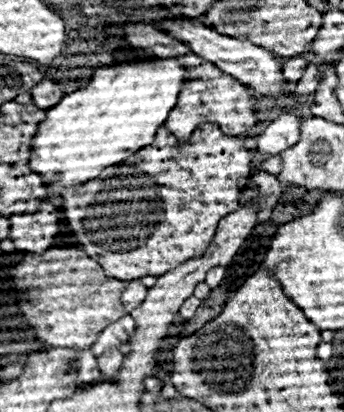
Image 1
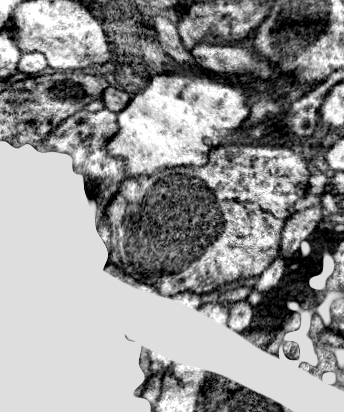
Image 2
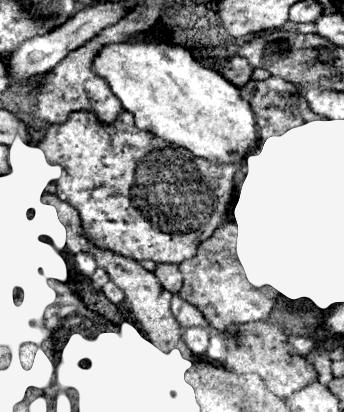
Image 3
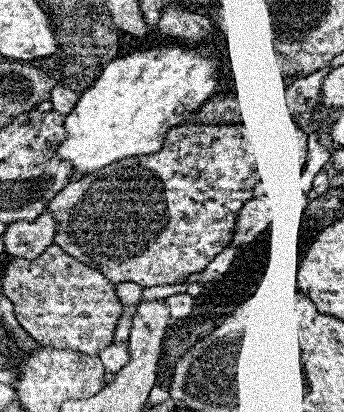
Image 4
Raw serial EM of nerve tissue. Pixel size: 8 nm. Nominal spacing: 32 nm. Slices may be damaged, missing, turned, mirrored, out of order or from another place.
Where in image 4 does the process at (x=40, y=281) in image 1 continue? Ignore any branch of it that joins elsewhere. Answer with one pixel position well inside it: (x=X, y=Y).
(x=60, y=303)

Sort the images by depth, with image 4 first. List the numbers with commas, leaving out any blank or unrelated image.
4, 2, 3, 1

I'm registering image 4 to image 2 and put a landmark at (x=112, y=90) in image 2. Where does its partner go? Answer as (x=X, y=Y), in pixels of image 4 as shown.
(x=59, y=89)

